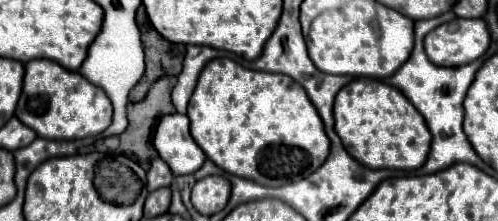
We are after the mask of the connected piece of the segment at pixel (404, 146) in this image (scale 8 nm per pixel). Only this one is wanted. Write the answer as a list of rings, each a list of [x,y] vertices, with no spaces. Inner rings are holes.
[[[366,78],[352,80],[336,94],[334,120],[346,152],[372,170],[416,170],[426,162],[432,136],[420,112],[394,86]]]

